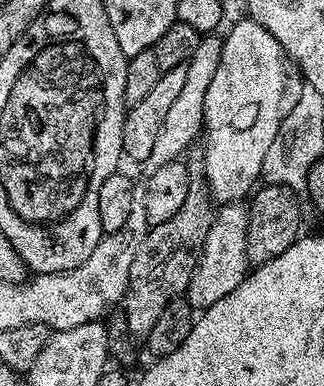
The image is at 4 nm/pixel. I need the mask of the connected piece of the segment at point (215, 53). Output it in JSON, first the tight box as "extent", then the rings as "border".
{"extent":[143,35,221,173],"border":[[[206,35],[199,42],[199,50],[189,59],[185,65],[187,78],[183,82],[183,87],[178,96],[175,97],[175,103],[171,110],[166,114],[163,126],[159,129],[159,138],[155,138],[155,147],[151,149],[151,158],[143,162],[143,168],[146,173],[159,170],[159,166],[180,161],[181,155],[188,148],[193,139],[198,139],[205,127],[205,99],[207,98],[207,86],[211,86],[211,78],[215,78],[215,70],[219,66],[221,57],[221,40],[216,35]]]}

